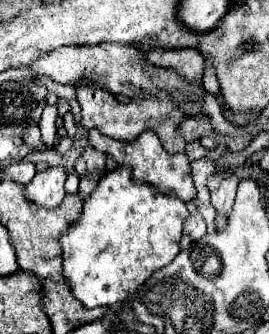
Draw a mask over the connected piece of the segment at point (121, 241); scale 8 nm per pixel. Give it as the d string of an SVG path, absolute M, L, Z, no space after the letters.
M118 167L100 177L96 189L84 199L82 213L60 237L60 249L64 257L64 277L72 289L72 295L88 309L112 305L124 301L136 287L140 287L154 271L168 265L180 251L182 223L188 215L186 203L172 195L162 195L156 187L134 181L128 167Z

